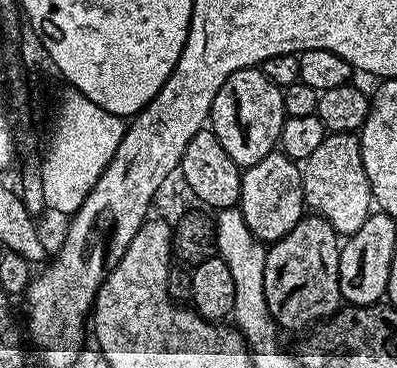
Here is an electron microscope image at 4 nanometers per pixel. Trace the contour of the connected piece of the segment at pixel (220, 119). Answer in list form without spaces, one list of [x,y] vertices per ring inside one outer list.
[[[248,68],[238,70],[221,84],[217,96],[211,105],[209,128],[221,140],[221,148],[241,168],[257,164],[279,145],[283,127],[283,91],[273,85],[263,74],[262,69]]]

